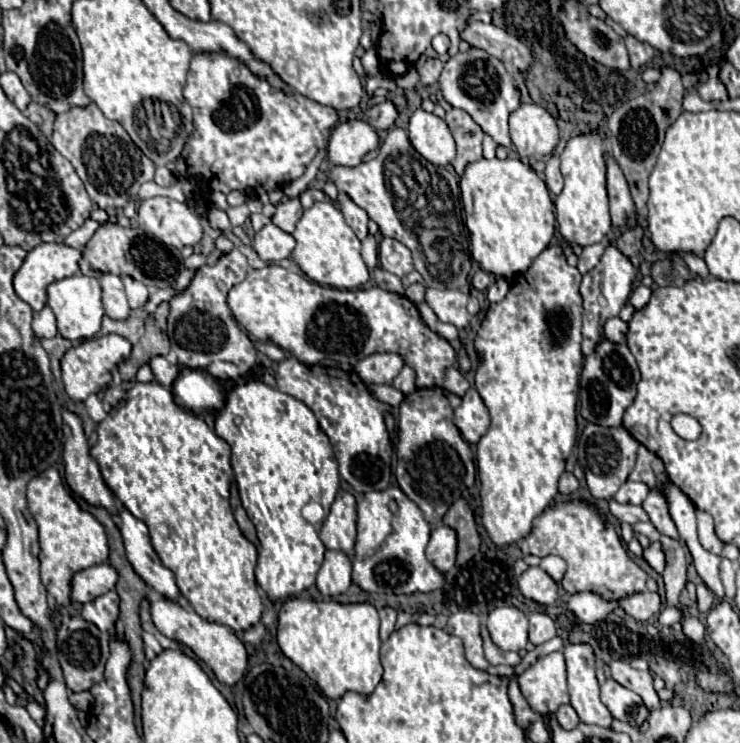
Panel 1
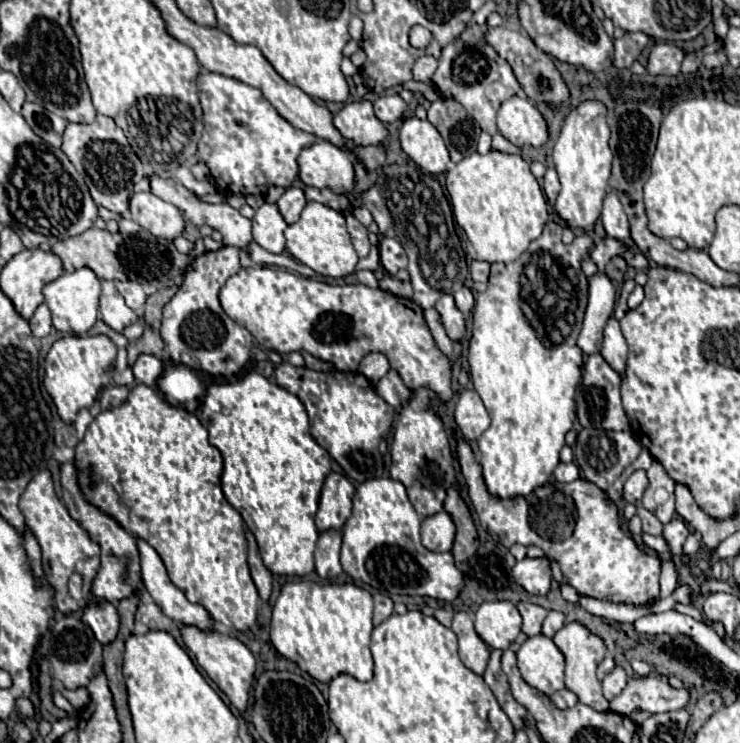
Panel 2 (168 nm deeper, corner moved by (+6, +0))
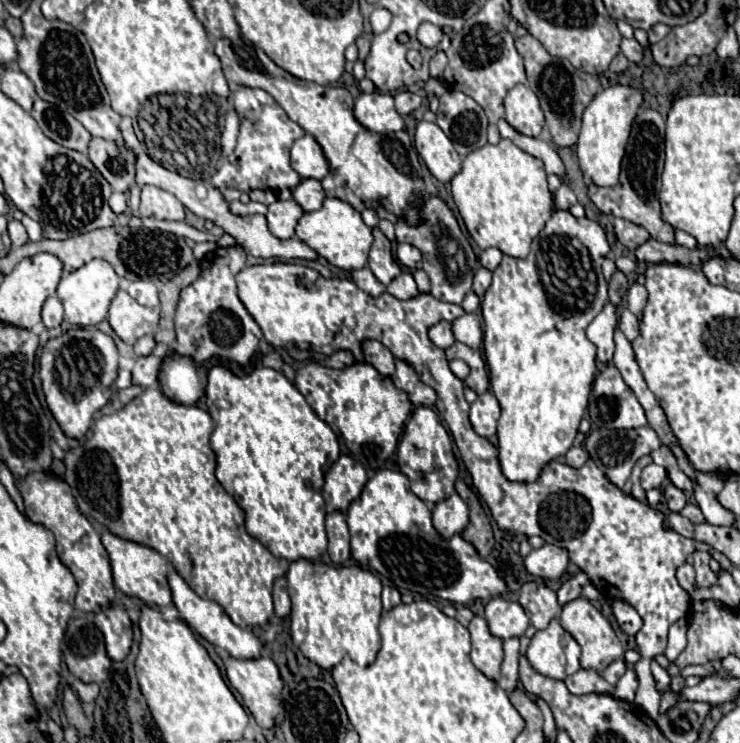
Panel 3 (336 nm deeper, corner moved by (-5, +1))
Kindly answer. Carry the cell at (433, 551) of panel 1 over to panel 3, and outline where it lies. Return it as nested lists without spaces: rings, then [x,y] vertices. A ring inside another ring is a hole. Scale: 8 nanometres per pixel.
[[[452,494],[448,500],[438,502],[432,512],[432,524],[436,532],[444,538],[462,534],[468,526],[468,506],[458,494]]]

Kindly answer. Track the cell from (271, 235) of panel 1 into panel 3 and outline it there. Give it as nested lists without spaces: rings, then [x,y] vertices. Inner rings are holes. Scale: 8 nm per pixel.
[[[278,200],[268,206],[268,230],[282,240],[288,240],[294,236],[294,228],[302,216],[302,208],[294,200]]]

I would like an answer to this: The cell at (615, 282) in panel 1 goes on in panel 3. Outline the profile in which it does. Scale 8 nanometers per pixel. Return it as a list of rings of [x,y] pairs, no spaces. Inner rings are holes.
[[[608,302],[602,312],[592,320],[592,324],[586,328],[586,336],[590,342],[596,344],[598,348],[598,360],[600,362],[610,362],[614,354],[614,328],[618,324],[618,314],[616,306]]]

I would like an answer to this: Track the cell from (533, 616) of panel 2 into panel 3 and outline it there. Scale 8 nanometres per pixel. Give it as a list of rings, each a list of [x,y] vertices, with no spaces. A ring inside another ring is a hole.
[[[526,582],[520,590],[518,598],[520,606],[524,608],[526,616],[530,618],[530,624],[536,630],[544,630],[550,620],[560,612],[556,592],[550,590],[544,582]]]

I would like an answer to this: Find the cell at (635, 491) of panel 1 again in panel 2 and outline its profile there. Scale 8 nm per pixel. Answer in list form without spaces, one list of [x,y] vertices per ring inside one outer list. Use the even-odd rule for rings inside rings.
[[[635,471],[635,473],[625,481],[623,499],[625,499],[627,503],[639,503],[645,487],[647,487],[647,473],[645,473],[645,471]]]

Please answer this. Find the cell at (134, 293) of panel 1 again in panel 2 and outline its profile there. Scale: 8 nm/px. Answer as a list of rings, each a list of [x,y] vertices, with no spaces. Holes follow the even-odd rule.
[[[100,279],[102,282],[103,291],[103,281],[111,281],[115,285],[115,289],[119,289],[119,293],[123,295],[125,303],[133,309],[133,311],[141,311],[143,305],[145,305],[145,291],[139,283],[133,283],[133,281],[127,281],[129,279]]]

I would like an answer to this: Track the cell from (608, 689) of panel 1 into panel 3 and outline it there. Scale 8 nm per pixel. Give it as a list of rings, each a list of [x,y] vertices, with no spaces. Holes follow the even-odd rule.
[[[628,668],[626,674],[618,680],[618,684],[614,686],[614,694],[618,700],[628,700],[632,702],[634,700],[634,692],[638,688],[638,678],[636,678],[636,672],[634,668]]]

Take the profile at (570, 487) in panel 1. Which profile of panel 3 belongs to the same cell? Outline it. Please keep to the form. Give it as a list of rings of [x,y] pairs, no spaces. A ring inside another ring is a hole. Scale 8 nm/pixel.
[[[570,448],[564,456],[564,462],[570,466],[570,468],[582,468],[588,460],[588,452],[584,448]]]

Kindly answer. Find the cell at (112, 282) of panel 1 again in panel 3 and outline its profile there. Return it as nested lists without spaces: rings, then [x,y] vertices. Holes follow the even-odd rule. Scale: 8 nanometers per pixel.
[[[118,290],[108,310],[110,326],[128,344],[134,344],[138,338],[146,334],[152,334],[156,330],[158,316],[160,316],[158,308],[148,308],[138,304],[124,290]]]

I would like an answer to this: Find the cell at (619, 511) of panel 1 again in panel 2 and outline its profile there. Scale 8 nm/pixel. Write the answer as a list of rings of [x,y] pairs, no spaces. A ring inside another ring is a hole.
[[[637,505],[637,515],[641,517],[645,533],[649,533],[649,535],[661,535],[663,533],[663,523],[651,511],[647,511],[643,505]]]

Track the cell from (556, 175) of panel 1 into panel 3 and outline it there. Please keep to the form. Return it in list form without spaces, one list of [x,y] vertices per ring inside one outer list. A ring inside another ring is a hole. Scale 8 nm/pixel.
[[[562,182],[562,186],[554,192],[554,202],[558,210],[568,210],[572,204],[576,204],[576,194],[566,182]]]

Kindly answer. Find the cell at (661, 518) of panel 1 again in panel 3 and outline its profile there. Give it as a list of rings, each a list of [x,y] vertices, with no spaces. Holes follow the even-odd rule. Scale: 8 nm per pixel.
[[[666,484],[662,488],[662,494],[664,494],[666,504],[672,512],[680,512],[686,506],[686,494],[682,490],[678,490],[674,484]]]

